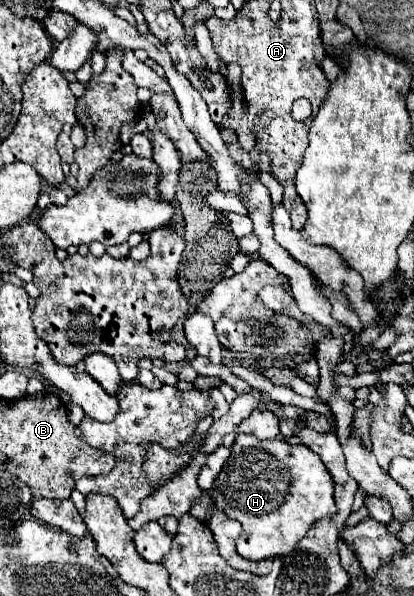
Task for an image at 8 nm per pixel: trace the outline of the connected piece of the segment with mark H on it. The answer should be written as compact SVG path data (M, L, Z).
M238 435L214 489L210 491L218 509L242 523L236 551L252 561L288 555L298 541L322 517L334 515L334 479L322 459L306 445L290 445L284 439L260 441Z

